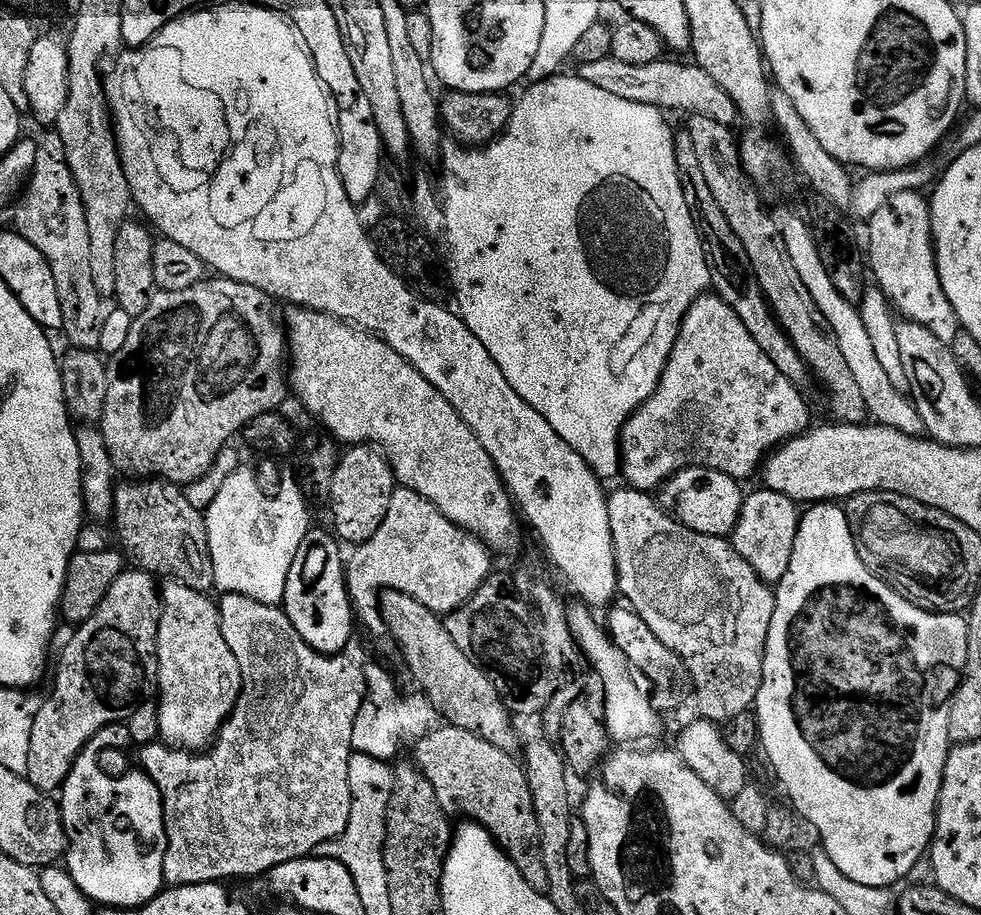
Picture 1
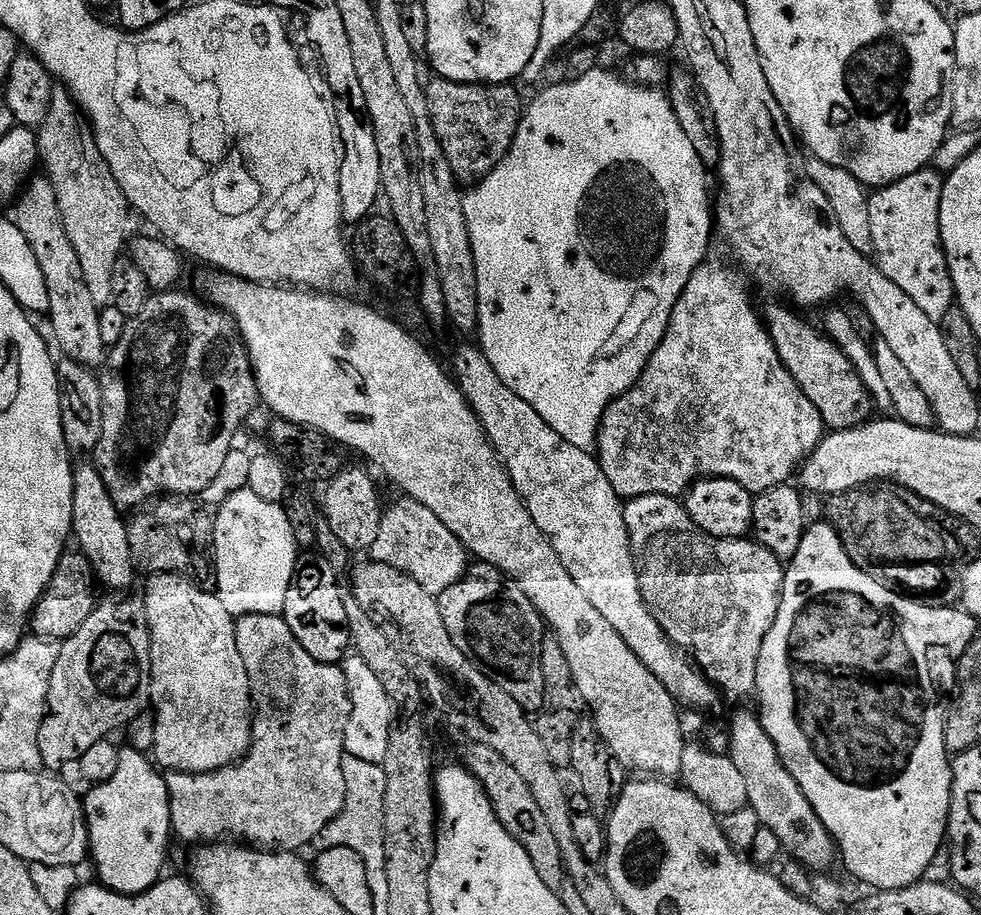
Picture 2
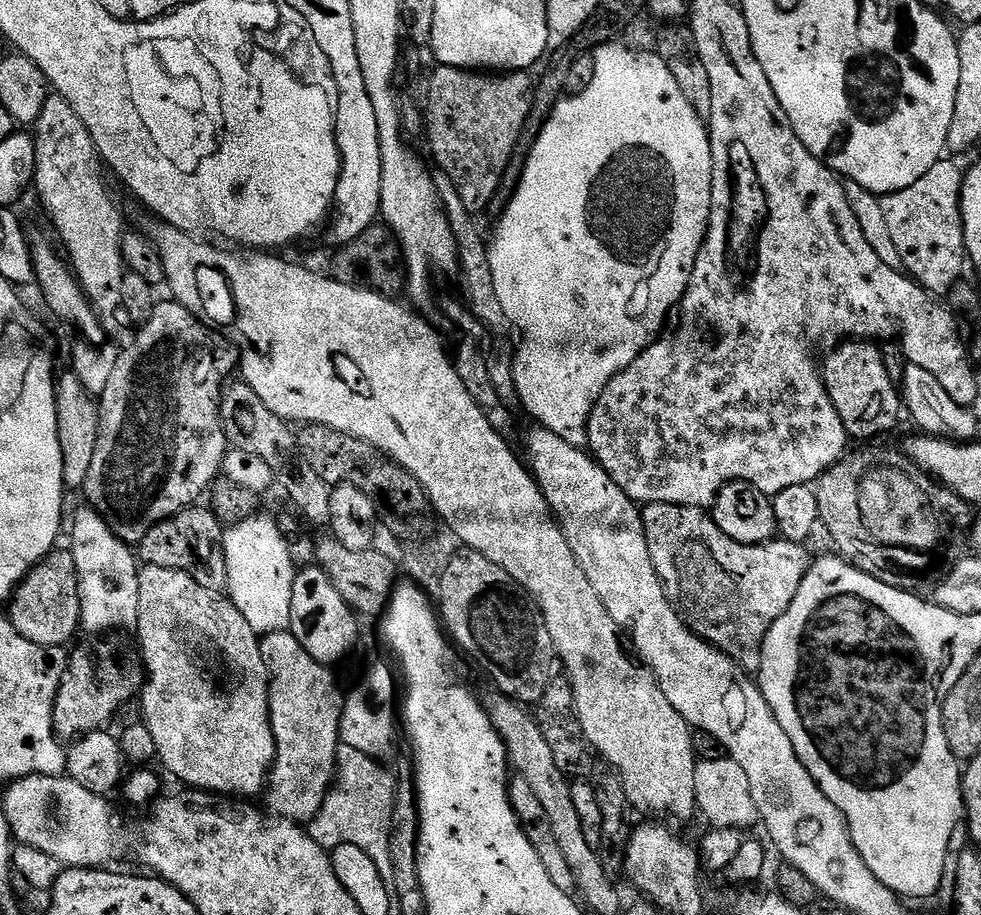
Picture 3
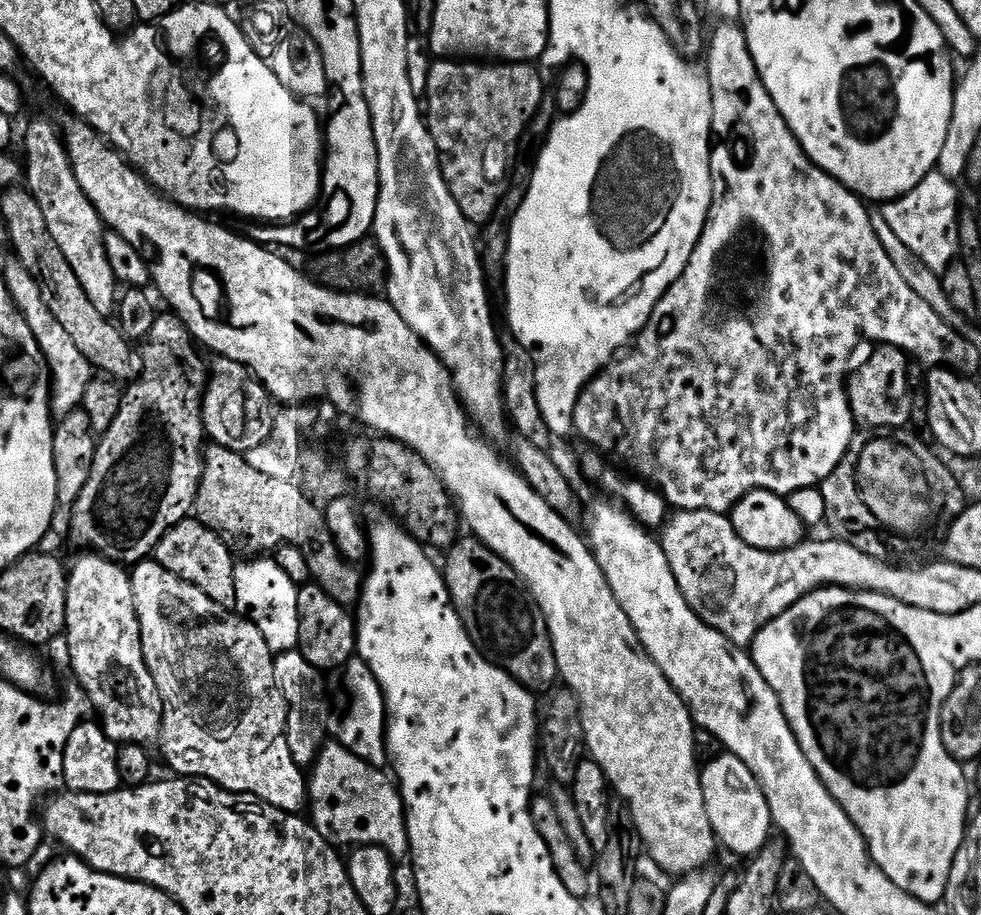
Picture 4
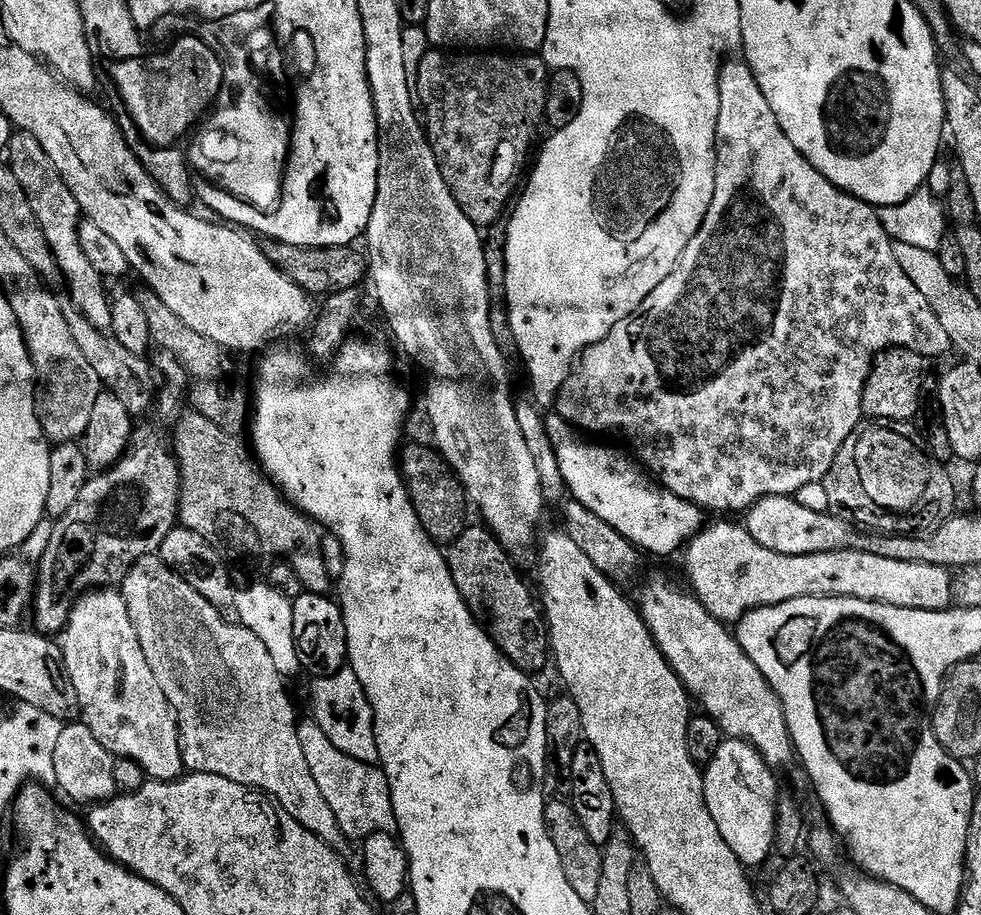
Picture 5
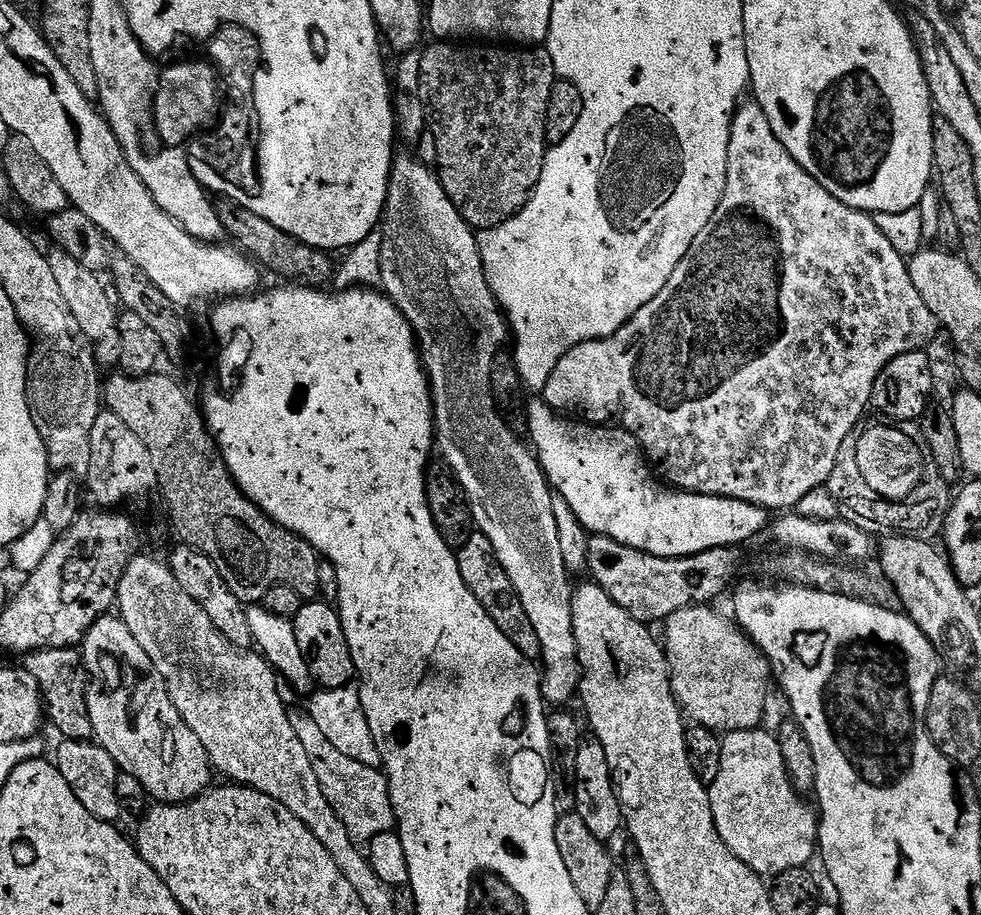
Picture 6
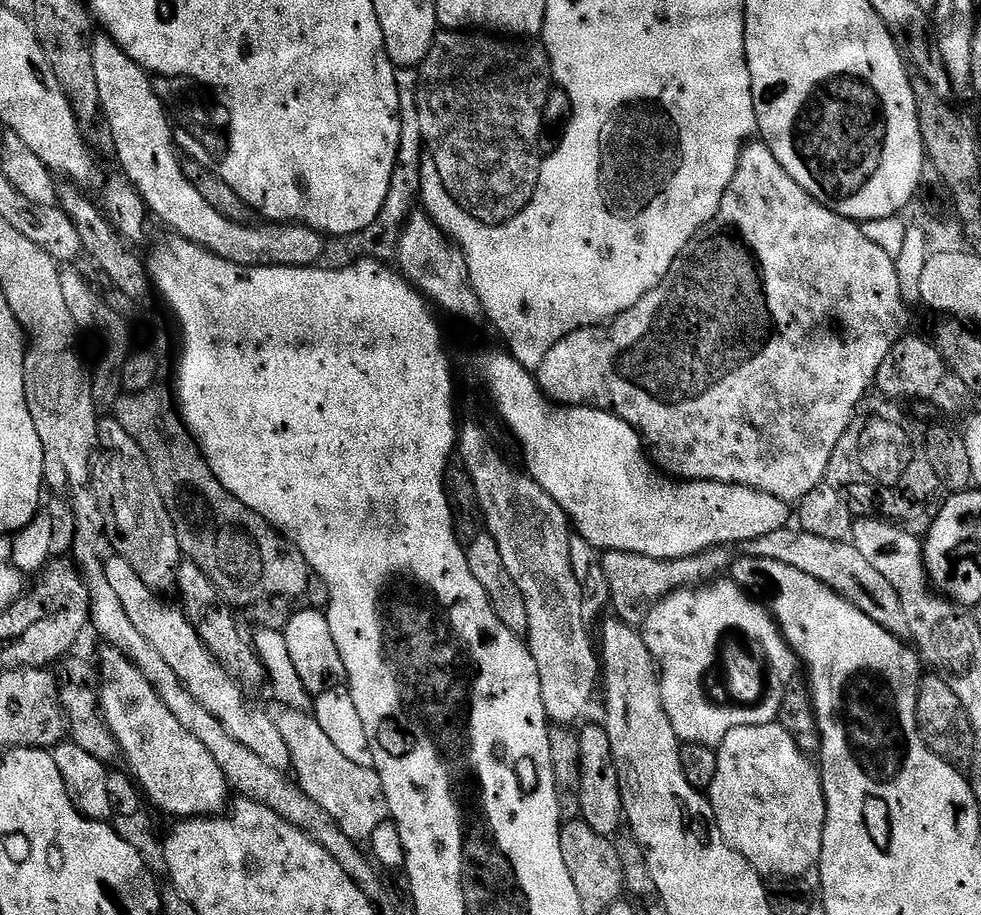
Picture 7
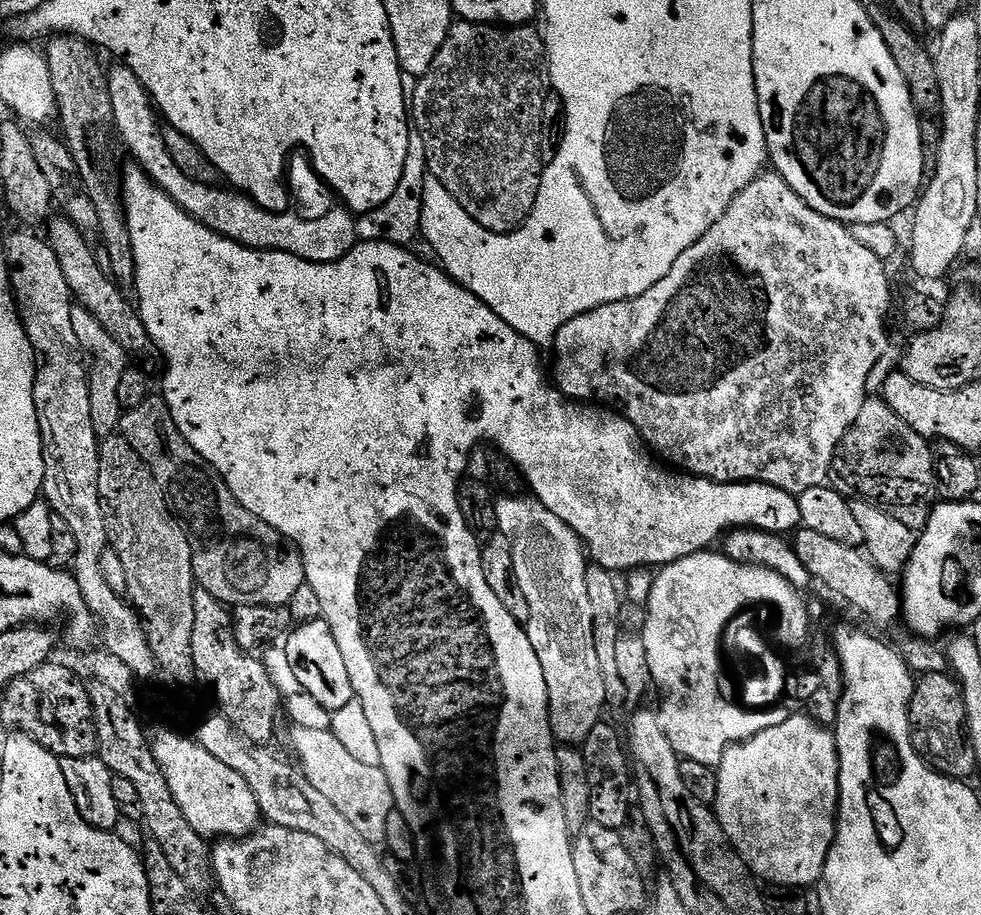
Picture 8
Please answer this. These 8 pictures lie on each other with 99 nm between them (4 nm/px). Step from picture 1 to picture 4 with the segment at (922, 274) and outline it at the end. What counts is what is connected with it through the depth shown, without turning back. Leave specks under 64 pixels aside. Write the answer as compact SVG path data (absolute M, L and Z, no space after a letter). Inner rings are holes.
M933 170L914 190L910 190L904 196L896 200L887 201L883 205L882 215L886 218L886 226L894 230L894 235L906 246L906 250L913 252L924 265L937 274L944 273L952 260L961 255L962 249L959 242L959 218L962 211L960 204L960 192L957 185L950 178L944 178L940 172Z

